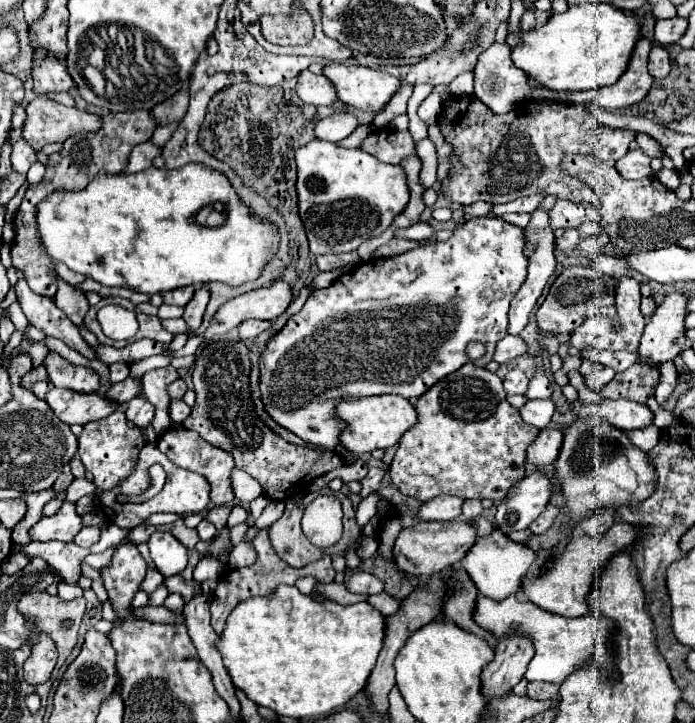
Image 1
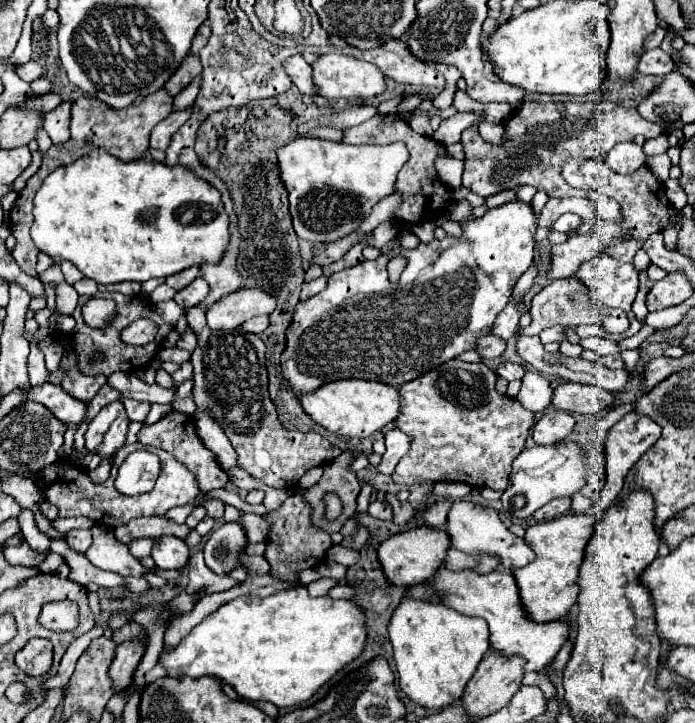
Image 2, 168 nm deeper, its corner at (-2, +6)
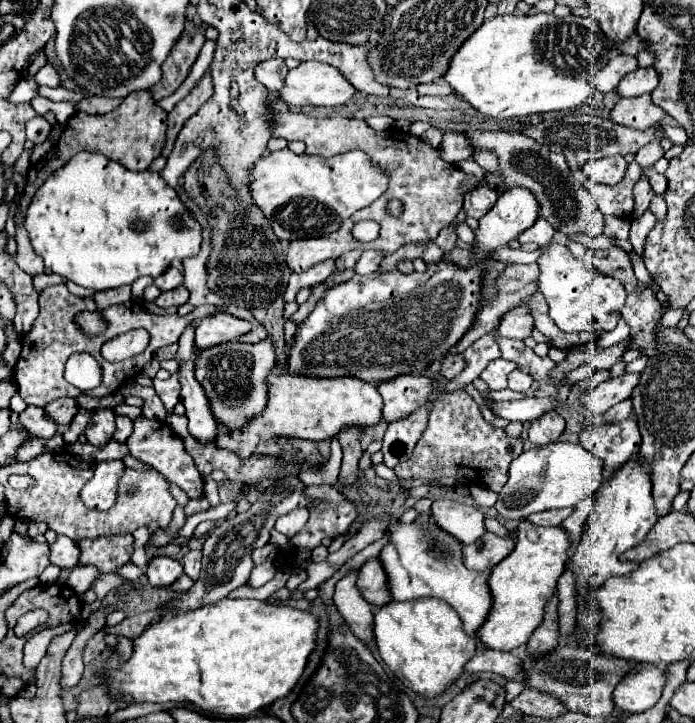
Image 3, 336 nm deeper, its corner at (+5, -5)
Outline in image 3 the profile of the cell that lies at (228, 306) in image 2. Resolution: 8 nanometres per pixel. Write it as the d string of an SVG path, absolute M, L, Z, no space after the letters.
M215 314L203 318L195 330L195 346L209 348L235 340L241 334L247 334L253 328L249 320L243 320L233 314Z

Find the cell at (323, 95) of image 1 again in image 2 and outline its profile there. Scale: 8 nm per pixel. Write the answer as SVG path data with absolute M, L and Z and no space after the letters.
M292 55L284 61L284 71L288 73L288 77L292 79L292 83L308 95L316 95L316 85L312 81L312 69L310 65L302 59L302 55Z

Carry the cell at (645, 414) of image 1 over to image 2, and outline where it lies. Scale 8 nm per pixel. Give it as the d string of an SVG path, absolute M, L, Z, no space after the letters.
M562 383L554 387L554 393L552 393L552 405L568 413L598 415L610 409L612 401L614 401L612 393L600 387L580 385L580 383Z

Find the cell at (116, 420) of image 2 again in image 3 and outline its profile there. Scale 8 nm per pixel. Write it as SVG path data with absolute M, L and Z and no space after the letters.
M95 410L89 426L85 428L87 442L95 448L107 446L115 432L115 412L113 410Z

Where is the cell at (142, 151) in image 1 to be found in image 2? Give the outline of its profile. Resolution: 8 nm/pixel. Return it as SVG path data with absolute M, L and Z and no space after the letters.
M192 107L186 109L186 111L172 111L164 121L160 121L154 127L154 131L150 135L150 147L166 151L166 147L170 145L172 135L190 119L190 115L192 115Z

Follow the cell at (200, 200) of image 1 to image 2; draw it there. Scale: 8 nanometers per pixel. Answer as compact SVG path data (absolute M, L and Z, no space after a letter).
M94 149L48 175L34 197L32 213L32 239L36 247L56 261L72 261L84 277L104 285L120 281L142 283L152 277L180 273L192 265L218 263L228 245L228 217L214 187L186 167L168 167L152 157L120 161L104 149Z

